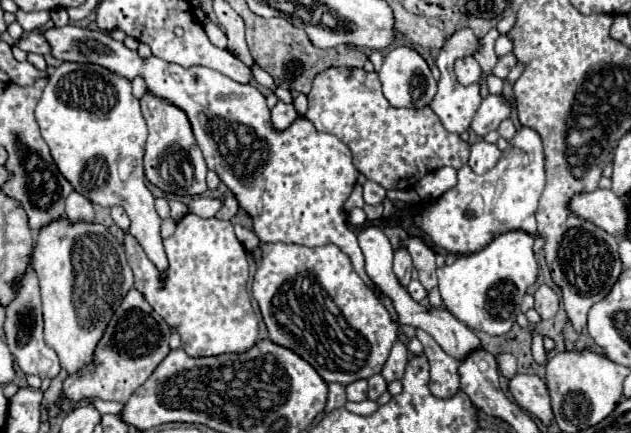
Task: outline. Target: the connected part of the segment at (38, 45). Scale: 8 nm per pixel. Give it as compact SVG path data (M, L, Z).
M31 32L31 34L23 36L23 38L17 42L17 46L19 46L21 50L25 50L25 52L35 52L35 54L43 54L43 56L51 52L51 46L47 44L45 36L41 36L39 32Z

